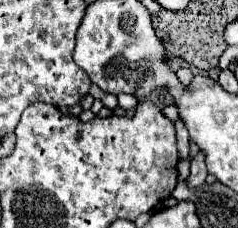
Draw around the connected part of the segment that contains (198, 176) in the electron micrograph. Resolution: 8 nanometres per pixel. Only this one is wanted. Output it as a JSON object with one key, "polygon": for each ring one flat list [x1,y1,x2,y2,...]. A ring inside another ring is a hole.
{"polygon":[[197,153,197,157,191,161,191,173,187,177,187,187,199,187,205,183,207,177,207,169,205,169,205,157,201,153]]}

